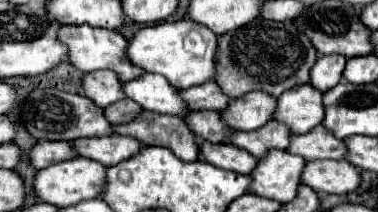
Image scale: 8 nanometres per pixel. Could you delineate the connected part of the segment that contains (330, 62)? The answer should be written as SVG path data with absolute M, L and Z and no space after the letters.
M337 53L323 55L321 59L317 59L317 63L315 63L313 71L311 71L311 85L317 87L323 93L329 91L337 83L341 83L345 63L347 63L345 55L337 55Z

